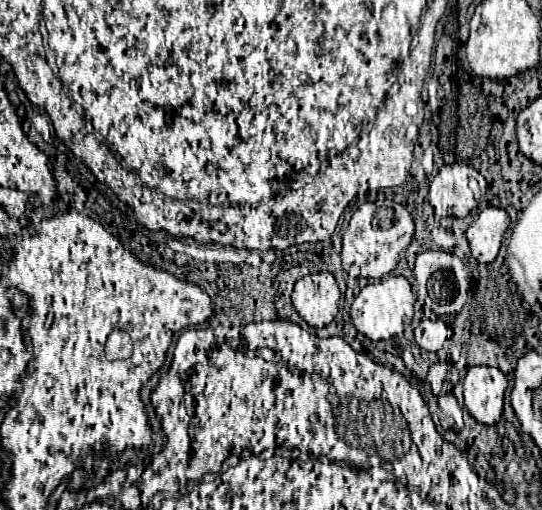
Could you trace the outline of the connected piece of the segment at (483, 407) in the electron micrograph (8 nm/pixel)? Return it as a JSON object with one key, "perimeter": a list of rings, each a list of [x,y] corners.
{"perimeter":[[[474,366],[464,378],[464,400],[468,412],[482,424],[498,424],[504,406],[506,376],[498,368]]]}

